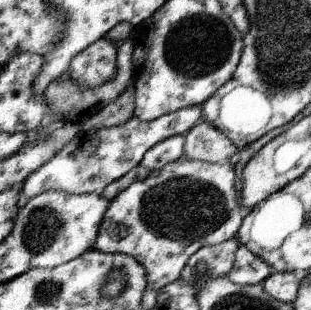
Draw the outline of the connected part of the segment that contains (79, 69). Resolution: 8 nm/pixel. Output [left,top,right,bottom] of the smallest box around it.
[64,37,117,88]

